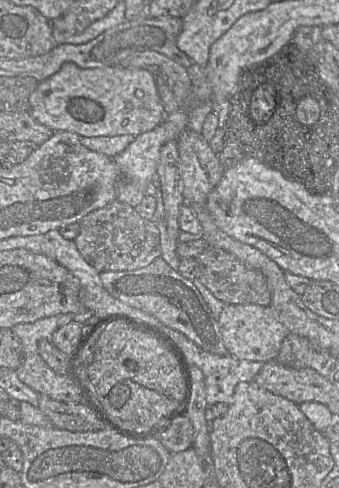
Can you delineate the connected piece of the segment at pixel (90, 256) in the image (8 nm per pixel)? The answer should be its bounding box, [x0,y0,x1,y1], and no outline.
[74,201,161,272]

